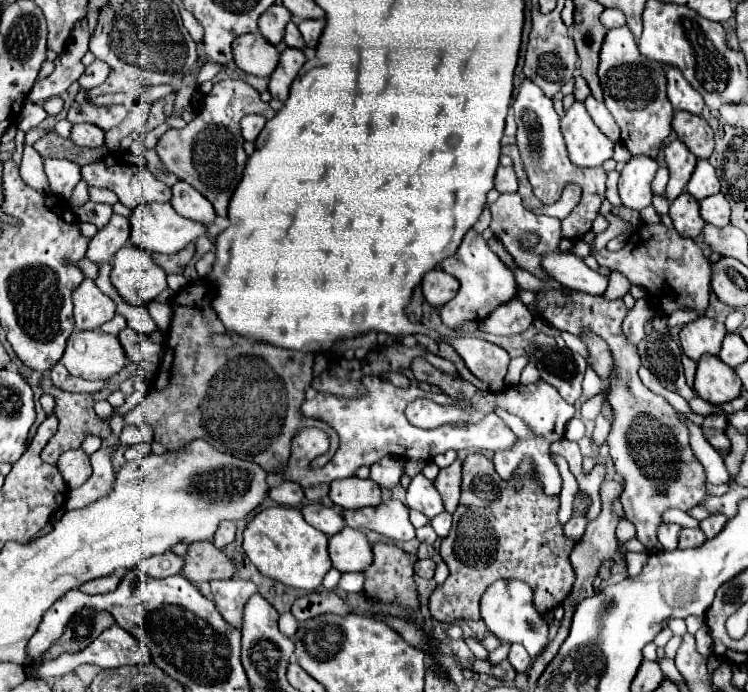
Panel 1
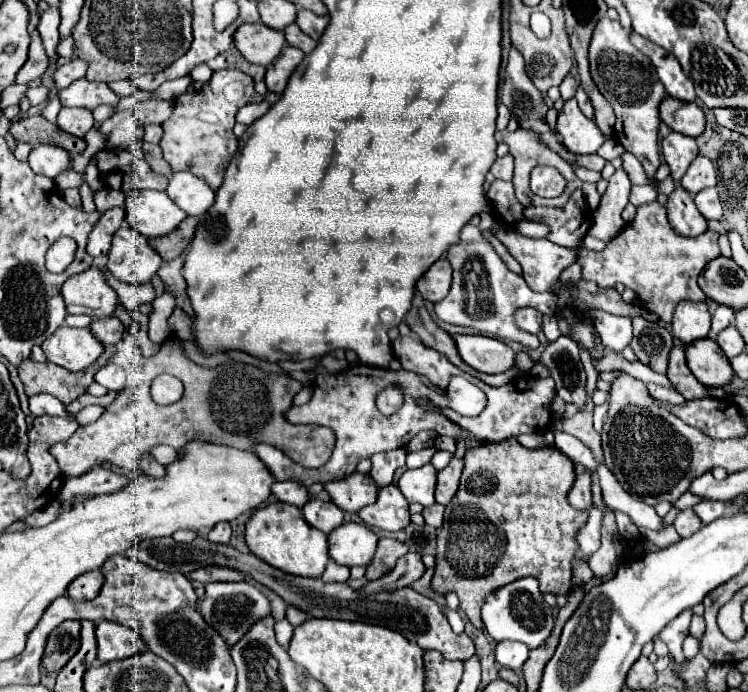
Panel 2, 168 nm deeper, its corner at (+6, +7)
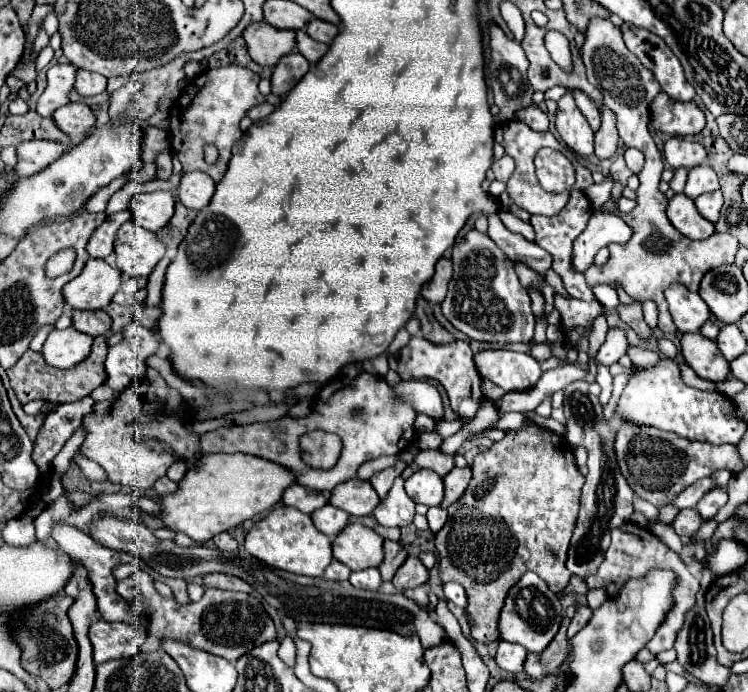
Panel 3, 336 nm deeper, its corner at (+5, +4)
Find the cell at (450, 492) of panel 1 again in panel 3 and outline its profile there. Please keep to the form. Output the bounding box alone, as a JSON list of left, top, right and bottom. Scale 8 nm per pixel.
[441,467,471,509]

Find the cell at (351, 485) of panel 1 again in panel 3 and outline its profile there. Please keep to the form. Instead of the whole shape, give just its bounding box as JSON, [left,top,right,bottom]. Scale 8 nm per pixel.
[329,477,379,517]

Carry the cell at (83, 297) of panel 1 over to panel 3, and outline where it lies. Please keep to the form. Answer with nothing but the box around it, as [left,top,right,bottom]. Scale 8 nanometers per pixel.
[63,259,121,311]

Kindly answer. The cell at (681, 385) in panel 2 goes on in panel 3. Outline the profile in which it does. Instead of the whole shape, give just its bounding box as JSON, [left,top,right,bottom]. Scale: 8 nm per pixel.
[627,347,661,369]

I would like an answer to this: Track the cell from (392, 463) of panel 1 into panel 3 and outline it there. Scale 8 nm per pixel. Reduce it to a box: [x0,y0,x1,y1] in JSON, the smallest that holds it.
[369,463,407,499]

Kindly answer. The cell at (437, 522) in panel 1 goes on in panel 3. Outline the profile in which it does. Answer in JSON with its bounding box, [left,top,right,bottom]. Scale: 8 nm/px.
[427,507,447,533]

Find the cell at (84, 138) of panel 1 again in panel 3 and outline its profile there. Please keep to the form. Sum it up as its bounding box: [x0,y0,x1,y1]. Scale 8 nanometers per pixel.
[53,103,95,143]

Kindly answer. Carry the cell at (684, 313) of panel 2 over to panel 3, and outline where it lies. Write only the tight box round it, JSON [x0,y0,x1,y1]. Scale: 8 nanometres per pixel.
[665,285,711,333]

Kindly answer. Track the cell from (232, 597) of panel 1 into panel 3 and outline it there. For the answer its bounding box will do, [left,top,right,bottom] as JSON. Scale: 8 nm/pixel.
[117,571,275,661]

